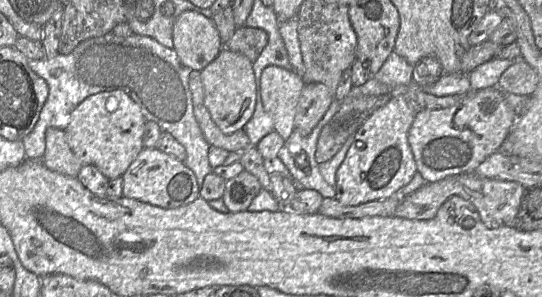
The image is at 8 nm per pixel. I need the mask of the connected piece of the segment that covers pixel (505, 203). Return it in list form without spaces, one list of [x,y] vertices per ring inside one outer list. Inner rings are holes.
[[[474,172],[461,173],[436,182],[425,183],[399,203],[394,216],[410,220],[430,220],[437,215],[440,207],[448,199],[453,196],[459,196],[470,201],[475,206],[481,221],[487,227],[515,227],[515,219],[525,192],[526,188],[517,182],[485,178]]]

